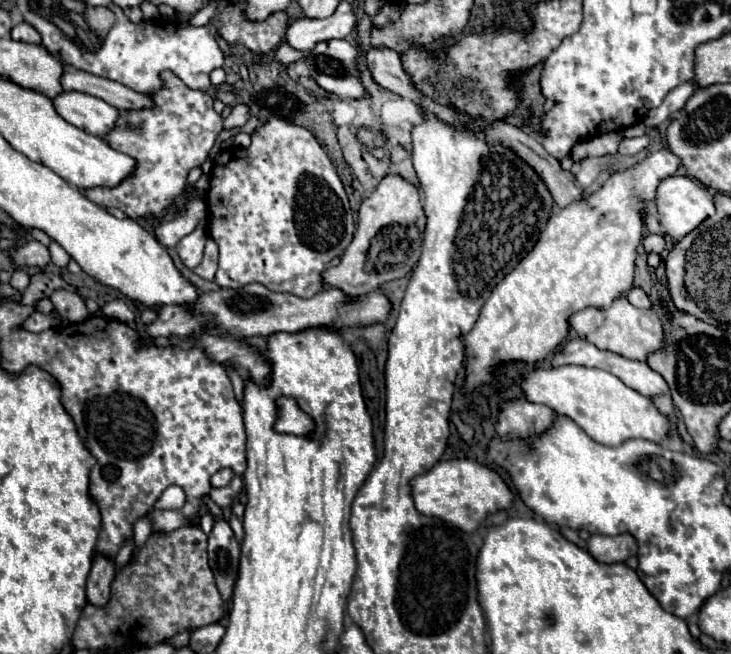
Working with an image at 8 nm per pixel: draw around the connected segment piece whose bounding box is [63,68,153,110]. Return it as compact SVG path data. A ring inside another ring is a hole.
M69 68L67 76L63 76L63 88L85 92L91 96L97 96L105 100L107 104L119 108L119 110L143 110L143 108L153 108L153 100L147 94L139 94L125 84L113 82L109 78L101 78L83 70Z

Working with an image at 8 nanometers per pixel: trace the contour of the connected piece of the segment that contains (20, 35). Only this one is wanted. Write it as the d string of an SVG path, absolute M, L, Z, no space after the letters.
M21 22L21 24L13 26L13 30L11 30L11 38L13 38L13 40L31 42L31 44L39 44L39 42L41 42L39 32L37 32L31 24L27 24L27 22Z

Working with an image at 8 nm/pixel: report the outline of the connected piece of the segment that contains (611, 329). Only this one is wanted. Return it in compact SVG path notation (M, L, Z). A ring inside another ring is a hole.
M619 296L609 308L585 308L569 316L569 326L597 348L611 350L631 360L647 360L647 352L663 346L663 322L653 310L635 308L627 298Z

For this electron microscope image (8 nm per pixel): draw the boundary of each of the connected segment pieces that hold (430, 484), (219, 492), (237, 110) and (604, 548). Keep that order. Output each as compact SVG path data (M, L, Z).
M473 460L439 462L433 466L433 470L415 476L409 486L419 514L441 518L463 532L473 532L487 514L509 508L513 500L509 486L499 478L499 474Z
M236 475L229 486L225 486L225 488L213 488L211 494L209 494L209 498L211 498L217 506L227 508L227 506L231 506L231 504L235 502L237 494L241 492L241 488L243 488L243 478Z
M237 104L237 106L231 110L229 118L225 118L223 128L225 128L225 130L241 128L241 126L247 122L247 118L249 118L249 116L251 116L251 114L249 114L249 108L247 108L245 104Z
M595 534L589 538L587 548L589 548L589 554L603 564L625 562L629 556L637 554L637 544L631 534L619 534L619 536Z

